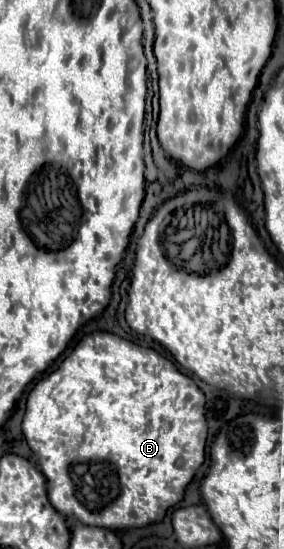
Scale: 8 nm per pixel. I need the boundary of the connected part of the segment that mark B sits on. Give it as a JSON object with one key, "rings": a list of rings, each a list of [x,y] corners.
{"rings":[[[92,332],[92,334],[84,336],[78,342],[78,346],[62,360],[62,364],[54,372],[50,372],[46,378],[36,382],[34,388],[30,390],[30,396],[26,402],[26,414],[24,414],[24,422],[22,422],[22,434],[28,442],[28,446],[32,448],[32,452],[36,452],[42,474],[48,478],[46,480],[48,482],[48,498],[50,498],[52,506],[58,512],[62,512],[64,516],[78,518],[82,524],[110,528],[110,530],[140,528],[140,526],[146,526],[148,522],[158,522],[170,506],[174,506],[176,502],[182,500],[184,488],[188,486],[188,482],[194,478],[196,470],[204,462],[206,430],[208,428],[206,428],[206,418],[204,418],[204,394],[196,386],[196,382],[190,380],[188,376],[184,376],[172,360],[168,360],[154,348],[138,346],[138,344],[134,344],[126,338],[120,338],[112,332]]]}

